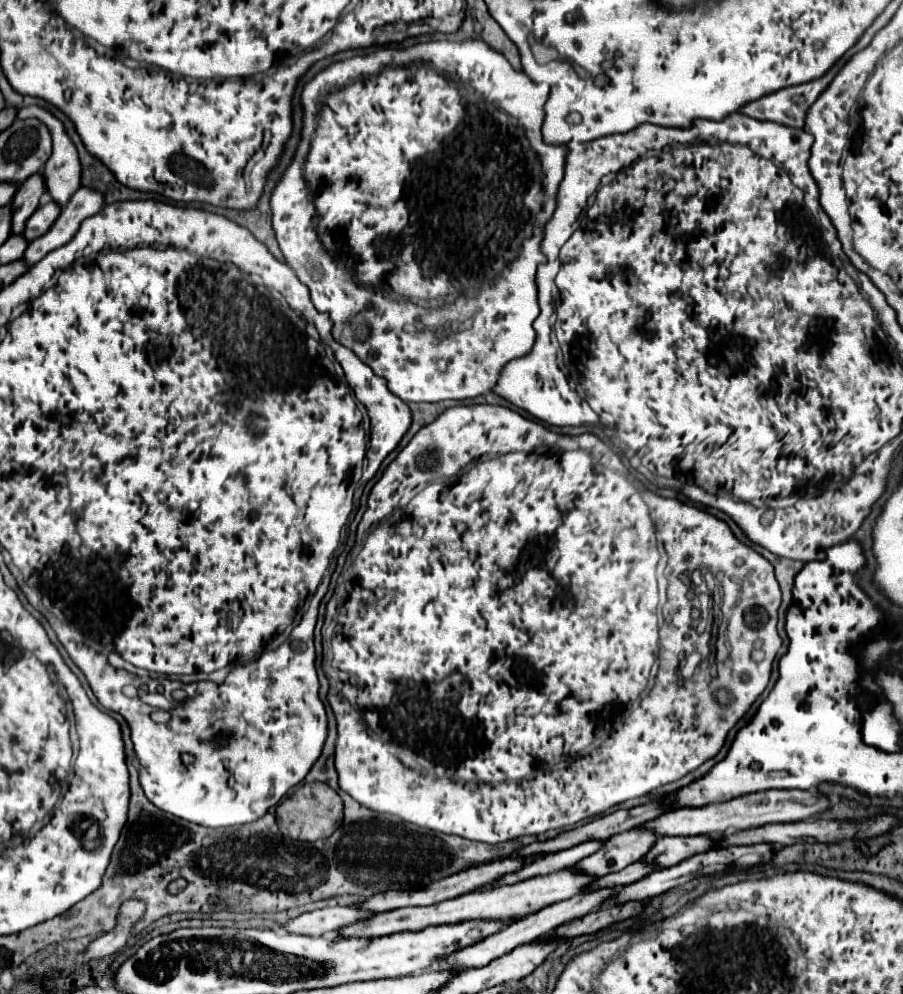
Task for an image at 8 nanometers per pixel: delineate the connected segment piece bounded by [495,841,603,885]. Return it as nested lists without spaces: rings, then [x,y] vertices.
[[[585,841],[585,843],[579,843],[571,849],[563,849],[563,851],[557,851],[557,853],[551,853],[551,855],[545,855],[533,863],[529,863],[527,867],[523,867],[521,871],[517,873],[511,873],[511,875],[503,875],[499,879],[499,883],[495,885],[503,885],[503,883],[519,883],[523,879],[529,879],[529,877],[535,877],[535,875],[547,875],[547,873],[553,873],[553,871],[559,871],[563,867],[571,867],[575,863],[579,863],[581,859],[585,859],[587,855],[595,853],[599,847],[603,845],[603,841]]]

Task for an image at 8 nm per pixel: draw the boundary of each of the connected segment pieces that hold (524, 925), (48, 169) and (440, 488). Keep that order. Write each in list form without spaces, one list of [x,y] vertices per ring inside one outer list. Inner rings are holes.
[[[611,889],[611,891],[591,891],[591,895],[575,895],[571,899],[565,899],[565,901],[559,901],[559,903],[553,903],[551,907],[543,907],[543,911],[537,911],[535,915],[527,915],[519,921],[515,921],[513,925],[507,925],[503,931],[475,943],[475,947],[465,947],[463,951],[457,951],[455,955],[449,955],[445,961],[451,965],[451,967],[483,967],[487,963],[491,963],[493,959],[513,951],[517,945],[523,945],[523,943],[531,943],[533,939],[541,937],[541,935],[549,935],[551,931],[555,931],[555,927],[571,921],[571,919],[579,919],[583,915],[587,915],[589,911],[597,911],[603,907],[603,899],[607,899],[607,895],[615,895],[615,891],[619,889]]]
[[[39,105],[23,107],[17,113],[17,117],[19,119],[39,117],[49,127],[53,135],[53,153],[45,163],[43,175],[51,197],[59,205],[65,205],[71,199],[71,195],[81,187],[81,161],[77,147],[73,145],[71,137],[65,131],[63,121],[59,121],[55,115],[51,115],[45,107]]]
[[[459,405],[459,407],[449,407],[447,411],[443,411],[443,415],[439,415],[439,419],[435,419],[435,423],[429,423],[427,427],[421,427],[415,437],[397,453],[397,457],[385,467],[381,479],[373,485],[371,489],[371,495],[369,495],[369,505],[367,505],[367,511],[363,515],[360,524],[358,525],[356,532],[355,545],[349,553],[348,559],[353,559],[357,556],[357,559],[353,561],[353,587],[345,599],[345,603],[339,607],[338,598],[333,596],[329,601],[326,608],[325,615],[325,626],[329,626],[332,621],[339,621],[339,627],[337,627],[337,633],[333,637],[333,661],[331,665],[335,667],[337,663],[337,669],[341,671],[341,681],[343,681],[343,687],[331,687],[327,700],[333,711],[335,711],[335,719],[337,719],[337,743],[335,743],[335,769],[337,769],[337,775],[339,775],[339,787],[349,793],[357,803],[365,805],[367,809],[375,811],[375,813],[391,813],[407,823],[413,823],[413,825],[419,825],[419,827],[425,827],[425,829],[433,829],[433,831],[439,831],[439,833],[447,833],[447,835],[459,835],[459,837],[465,837],[465,839],[471,839],[471,841],[481,841],[481,843],[503,843],[503,841],[511,841],[511,839],[519,839],[523,835],[541,835],[549,829],[561,829],[561,827],[569,827],[569,825],[575,825],[587,817],[595,817],[599,813],[605,813],[609,807],[613,805],[619,805],[627,799],[635,799],[635,797],[641,797],[641,795],[647,795],[649,791],[661,787],[661,785],[667,785],[671,781],[677,781],[681,777],[685,777],[687,773],[691,773],[693,769],[697,769],[699,765],[703,765],[707,759],[715,757],[723,743],[725,743],[725,737],[727,733],[737,725],[737,721],[751,709],[751,705],[757,701],[757,697],[765,691],[767,683],[769,683],[769,675],[771,675],[771,665],[773,665],[773,659],[781,647],[781,637],[777,633],[777,619],[779,619],[779,605],[781,605],[781,589],[779,589],[779,583],[773,575],[773,565],[763,557],[759,555],[757,551],[753,551],[751,547],[747,547],[745,543],[741,543],[731,527],[713,517],[711,513],[703,511],[703,509],[697,509],[695,505],[687,505],[687,503],[681,503],[679,499],[667,499],[667,497],[661,497],[654,492],[649,491],[640,481],[632,476],[629,476],[628,469],[630,469],[630,460],[640,460],[639,453],[633,449],[633,447],[627,447],[619,437],[617,433],[613,431],[613,427],[605,427],[603,423],[600,424],[605,429],[609,430],[608,439],[609,442],[602,442],[596,435],[591,433],[585,433],[577,436],[561,435],[550,431],[543,427],[536,421],[531,421],[523,415],[519,415],[517,411],[509,409],[509,407],[499,407],[499,405]],[[735,555],[737,555],[737,583],[735,583],[735,589],[741,589],[741,597],[739,597],[739,603],[737,607],[733,607],[733,615],[729,619],[729,643],[731,643],[731,655],[725,663],[725,667],[719,669],[719,675],[715,677],[711,671],[707,671],[707,677],[693,677],[693,681],[685,681],[681,679],[679,675],[679,667],[685,659],[685,651],[687,651],[687,631],[689,631],[689,625],[691,625],[691,599],[687,597],[687,587],[679,581],[679,575],[681,573],[691,573],[689,569],[699,569],[699,567],[717,567],[717,571],[725,571],[729,567],[733,567],[733,561],[735,561]],[[660,599],[667,599],[667,605],[665,605],[665,625],[661,627],[661,669],[659,669],[659,661],[657,659],[657,653],[659,653],[659,625],[657,625],[657,610],[659,610]],[[567,611],[575,611],[577,619],[577,627],[567,627]],[[761,639],[761,659],[755,659],[753,657],[753,645],[755,641]],[[649,694],[647,699],[641,701],[641,705],[631,713],[631,707],[633,703],[641,698],[644,698]],[[607,727],[619,727],[621,729],[613,729],[607,737],[603,737],[603,731],[607,731]]]

